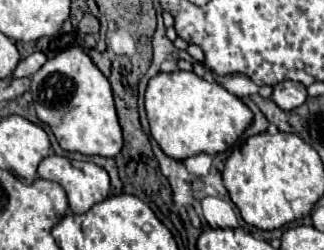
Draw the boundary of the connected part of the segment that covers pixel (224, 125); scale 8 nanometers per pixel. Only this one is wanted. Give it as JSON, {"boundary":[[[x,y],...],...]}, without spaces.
{"boundary":[[[195,72],[157,74],[149,80],[145,92],[145,110],[151,136],[161,150],[173,160],[185,160],[193,154],[219,154],[229,150],[239,136],[251,126],[253,112],[231,92],[219,84],[199,78]]]}

